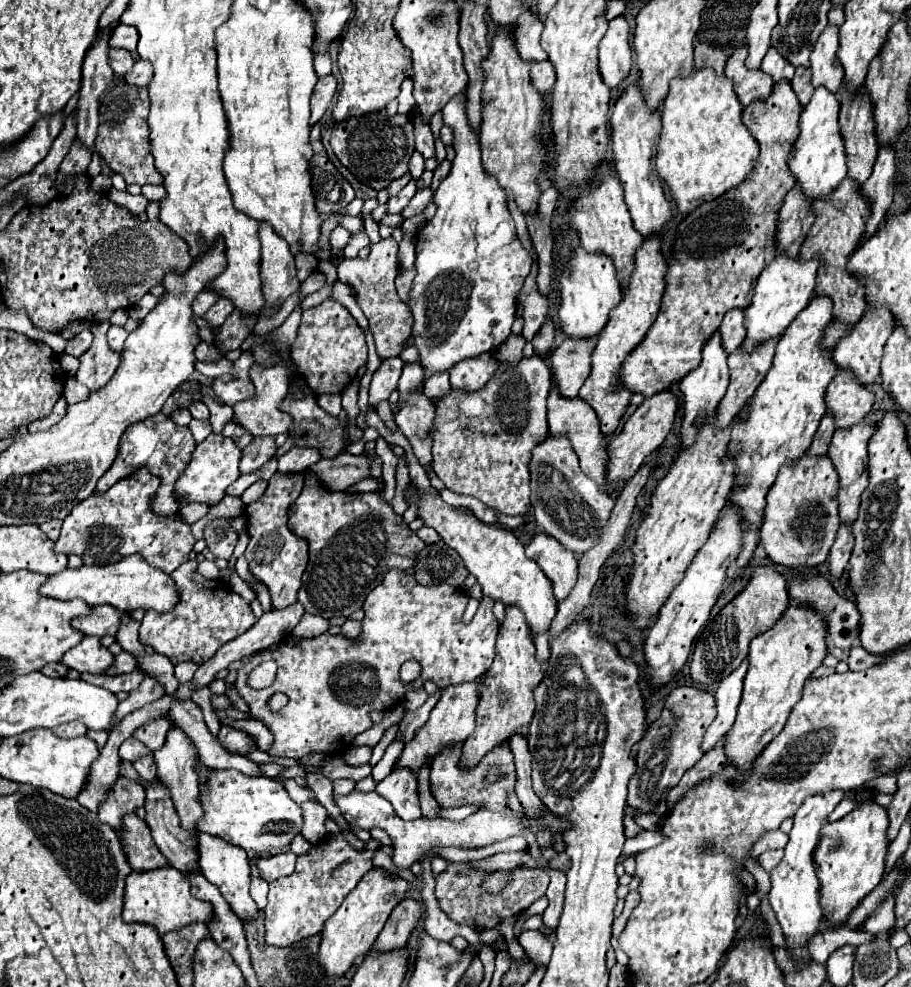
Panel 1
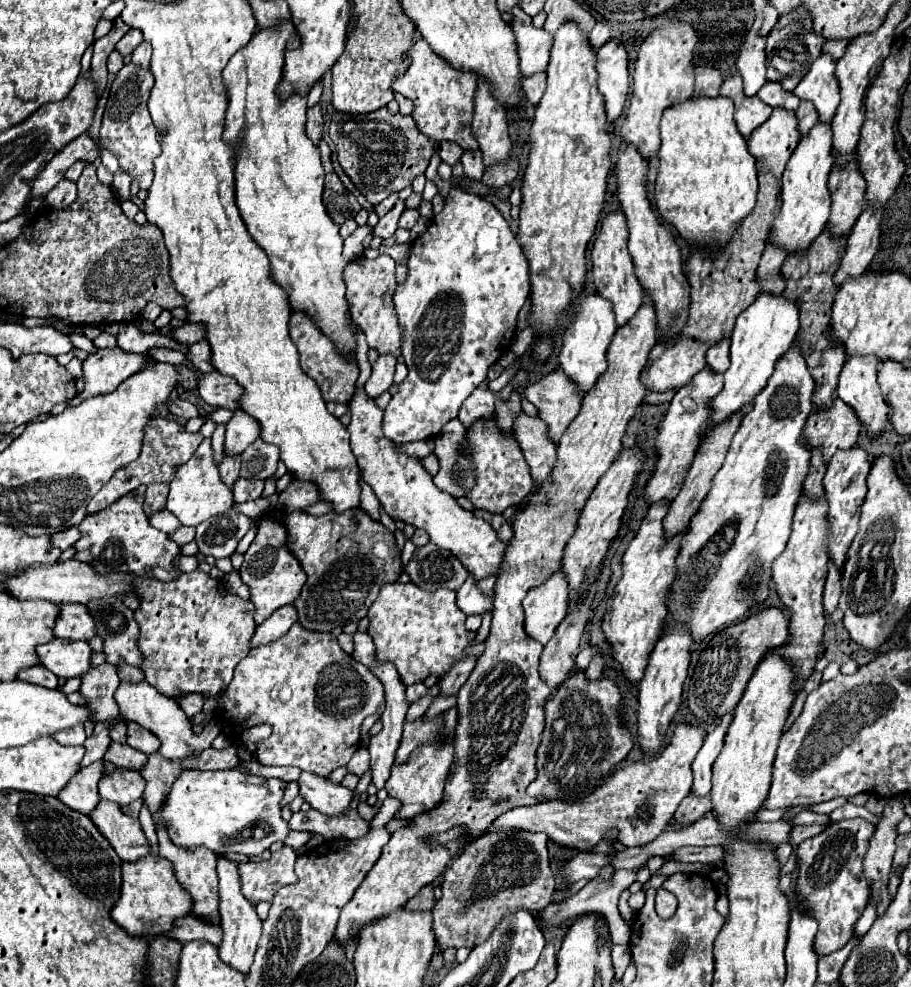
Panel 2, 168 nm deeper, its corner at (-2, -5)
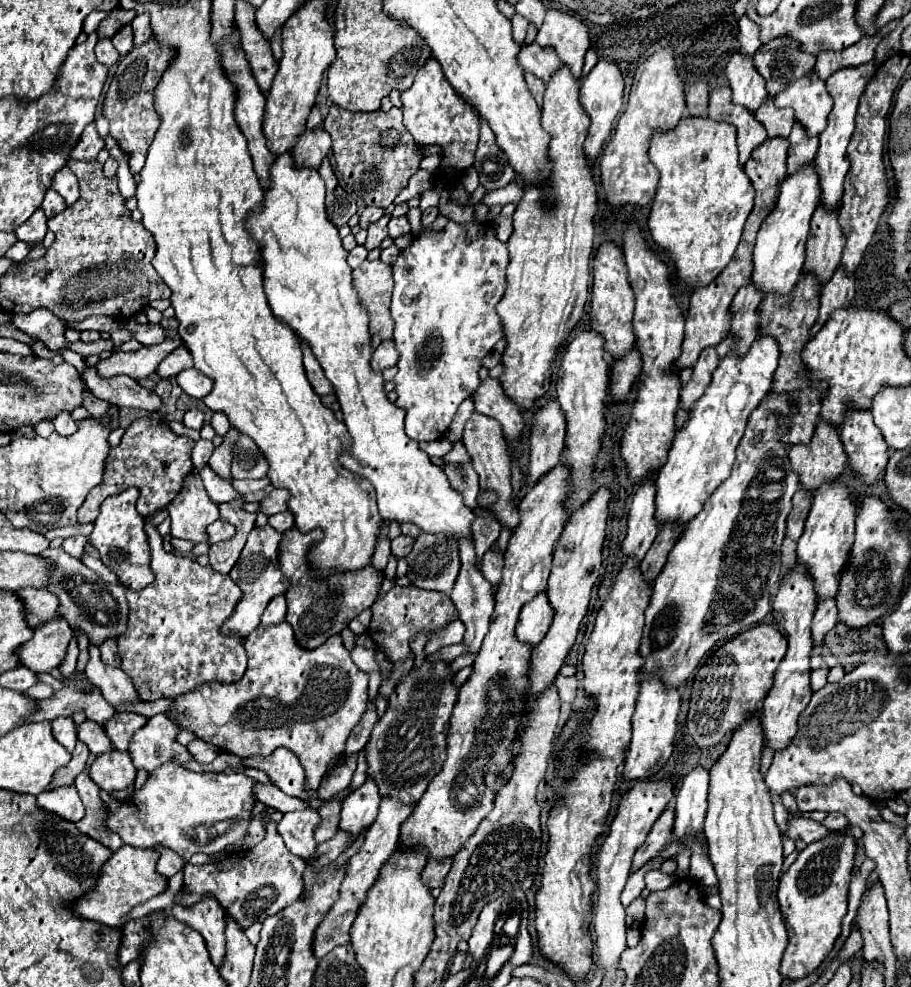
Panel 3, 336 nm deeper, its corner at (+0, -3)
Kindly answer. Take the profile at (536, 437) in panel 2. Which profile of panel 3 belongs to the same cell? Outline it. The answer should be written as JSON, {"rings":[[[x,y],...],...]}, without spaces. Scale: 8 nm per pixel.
{"rings":[[[495,378],[481,380],[475,392],[471,392],[471,398],[475,404],[475,412],[495,418],[503,426],[503,434],[509,442],[521,438],[527,426],[525,416],[521,410],[517,410],[517,406],[513,406],[513,402],[509,402],[509,398],[505,398],[499,380]]]}

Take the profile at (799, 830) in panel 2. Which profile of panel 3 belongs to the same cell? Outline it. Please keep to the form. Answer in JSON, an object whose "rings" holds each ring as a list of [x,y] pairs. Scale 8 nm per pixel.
{"rings":[[[833,812],[833,814],[829,814],[827,818],[825,818],[825,822],[823,822],[829,830],[843,830],[845,826],[847,826],[847,818],[843,816],[843,814],[839,814],[839,812]]]}

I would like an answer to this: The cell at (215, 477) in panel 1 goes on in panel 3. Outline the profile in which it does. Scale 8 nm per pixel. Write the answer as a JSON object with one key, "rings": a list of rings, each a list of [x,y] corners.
{"rings":[[[193,470],[189,478],[183,482],[177,498],[167,506],[171,516],[171,536],[189,540],[193,544],[207,542],[207,526],[219,518],[217,504],[209,498],[199,470]]]}

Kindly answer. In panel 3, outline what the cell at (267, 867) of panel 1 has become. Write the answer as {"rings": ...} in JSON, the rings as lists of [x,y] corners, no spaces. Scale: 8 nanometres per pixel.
{"rings":[[[268,824],[266,835],[257,846],[229,854],[219,862],[191,864],[187,862],[183,868],[183,888],[185,896],[181,900],[183,906],[193,906],[203,898],[215,898],[225,910],[227,918],[233,918],[241,930],[247,930],[253,922],[263,922],[265,918],[281,912],[285,906],[293,904],[303,892],[303,870],[307,862],[297,858],[287,850],[283,838],[277,834],[275,824]]]}

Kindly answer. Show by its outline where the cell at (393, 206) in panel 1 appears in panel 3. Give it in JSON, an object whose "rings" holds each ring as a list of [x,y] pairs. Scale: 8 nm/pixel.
{"rings":[[[383,216],[367,228],[369,230],[369,236],[367,236],[367,242],[365,242],[367,250],[379,248],[379,244],[387,238],[387,222],[389,222],[389,216]]]}

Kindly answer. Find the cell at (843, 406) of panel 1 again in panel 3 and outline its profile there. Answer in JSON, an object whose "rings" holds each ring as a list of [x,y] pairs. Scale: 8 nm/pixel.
{"rings":[[[819,422],[809,444],[791,446],[791,470],[799,476],[801,488],[815,492],[825,482],[835,482],[845,470],[845,452],[841,450],[839,430]]]}

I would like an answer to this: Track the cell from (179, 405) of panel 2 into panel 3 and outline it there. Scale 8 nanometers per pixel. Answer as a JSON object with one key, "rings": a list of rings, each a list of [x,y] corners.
{"rings":[[[85,366],[85,370],[79,376],[97,398],[117,408],[129,406],[129,408],[143,408],[143,410],[155,412],[161,406],[161,398],[155,392],[139,386],[137,380],[129,376],[103,378],[97,374],[95,366]]]}

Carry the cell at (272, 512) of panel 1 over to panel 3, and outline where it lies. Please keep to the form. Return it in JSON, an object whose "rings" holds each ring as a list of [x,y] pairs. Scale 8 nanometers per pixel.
{"rings":[[[271,526],[253,528],[249,532],[243,552],[241,552],[237,564],[233,566],[233,570],[229,572],[231,580],[237,582],[237,586],[241,588],[243,596],[237,602],[231,618],[227,618],[221,624],[221,634],[239,636],[239,638],[249,636],[259,626],[261,614],[267,608],[267,604],[271,602],[271,598],[277,594],[285,594],[285,586],[289,586],[289,582],[285,582],[285,576],[281,574],[281,568],[277,566],[277,542],[279,540],[281,540],[281,534],[275,532]]]}

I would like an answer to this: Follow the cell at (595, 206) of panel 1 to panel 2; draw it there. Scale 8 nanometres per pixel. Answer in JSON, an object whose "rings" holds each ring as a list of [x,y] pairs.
{"rings":[[[621,210],[609,212],[603,218],[599,234],[591,248],[595,286],[597,286],[597,292],[603,294],[603,298],[613,302],[617,326],[623,326],[637,312],[637,308],[641,306],[641,296],[643,296],[643,286],[639,284],[639,280],[635,276],[635,264],[627,250],[627,238],[629,238],[629,230],[627,230],[625,214]]]}

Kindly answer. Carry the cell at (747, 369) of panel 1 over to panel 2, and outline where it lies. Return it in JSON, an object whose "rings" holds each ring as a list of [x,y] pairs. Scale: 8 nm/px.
{"rings":[[[739,410],[739,412],[735,412],[729,420],[723,420],[721,424],[717,424],[715,428],[709,430],[707,438],[703,440],[703,448],[699,448],[699,452],[695,454],[695,460],[693,460],[693,464],[691,464],[691,470],[689,470],[689,474],[687,474],[687,478],[685,478],[685,484],[683,484],[679,496],[671,502],[671,508],[669,508],[669,512],[667,512],[665,520],[663,520],[663,528],[665,528],[665,534],[667,534],[667,536],[673,536],[673,534],[681,532],[683,528],[687,528],[691,516],[699,510],[699,504],[703,502],[703,498],[705,498],[707,492],[709,492],[709,486],[711,486],[713,476],[717,474],[717,470],[721,468],[721,464],[723,464],[723,460],[725,460],[727,448],[729,448],[729,444],[731,444],[733,434],[737,432],[737,428],[739,428],[739,424],[741,424],[743,414],[745,414],[745,410]]]}

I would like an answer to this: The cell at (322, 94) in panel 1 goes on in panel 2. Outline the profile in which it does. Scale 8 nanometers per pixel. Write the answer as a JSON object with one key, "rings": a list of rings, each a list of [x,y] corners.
{"rings":[[[315,104],[315,106],[307,108],[307,136],[315,144],[319,144],[319,140],[323,136],[323,112],[321,112],[321,104]]]}

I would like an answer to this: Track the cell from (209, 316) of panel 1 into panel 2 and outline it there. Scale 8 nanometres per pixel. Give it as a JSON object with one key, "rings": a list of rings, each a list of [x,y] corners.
{"rings":[[[185,322],[181,328],[175,328],[173,332],[173,338],[177,342],[183,342],[183,344],[195,344],[199,340],[203,340],[207,328],[203,326],[203,322]]]}

